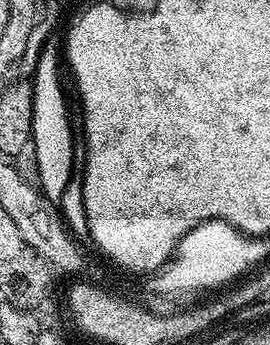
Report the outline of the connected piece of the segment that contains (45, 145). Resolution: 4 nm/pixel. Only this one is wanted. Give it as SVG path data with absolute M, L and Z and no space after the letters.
M50 36L39 54L38 64L31 79L34 96L34 120L32 121L32 153L36 162L37 185L45 198L52 203L59 203L64 189L74 175L74 142L72 126L68 114L68 106L64 90L60 82L60 66L62 70L62 52L58 50L56 37Z

